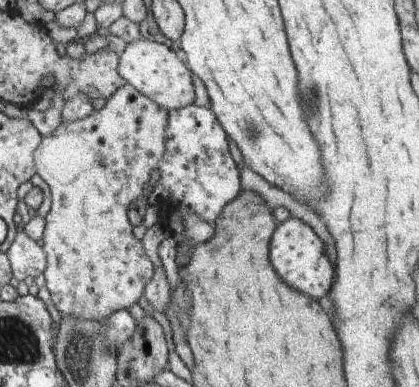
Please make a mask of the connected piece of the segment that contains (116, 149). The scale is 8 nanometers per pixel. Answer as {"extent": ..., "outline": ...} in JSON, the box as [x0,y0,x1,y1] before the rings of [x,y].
{"extent":[34,84,168,320],"outline":[[[125,84],[121,86],[111,98],[105,102],[105,106],[101,110],[94,111],[87,118],[74,121],[63,122],[49,135],[43,136],[41,145],[34,153],[34,168],[41,179],[49,185],[51,189],[51,210],[45,219],[45,229],[43,232],[43,250],[46,255],[47,265],[44,271],[47,290],[51,293],[50,301],[55,305],[61,316],[75,316],[81,320],[95,320],[100,315],[113,315],[117,311],[127,309],[134,304],[139,304],[139,299],[145,292],[147,284],[151,282],[153,274],[155,274],[155,266],[149,260],[143,248],[142,240],[137,240],[133,234],[134,226],[128,220],[128,207],[133,200],[143,195],[143,187],[149,183],[151,174],[159,169],[159,162],[163,158],[165,152],[166,129],[168,124],[168,111],[161,108],[142,96],[133,86]]]}

